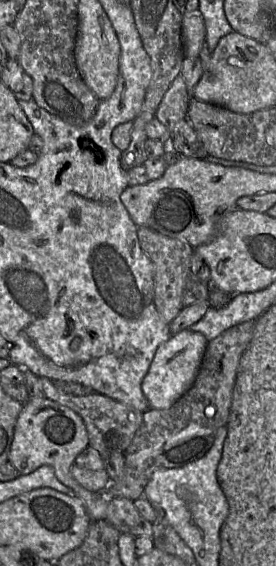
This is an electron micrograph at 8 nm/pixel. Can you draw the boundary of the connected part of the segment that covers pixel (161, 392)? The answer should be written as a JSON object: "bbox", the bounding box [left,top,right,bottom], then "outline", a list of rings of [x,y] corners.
{"bbox":[141,329,208,409],"outline":[[[190,329],[171,335],[159,345],[141,385],[151,409],[167,409],[189,390],[195,381],[207,345],[208,341],[203,334]]]}

